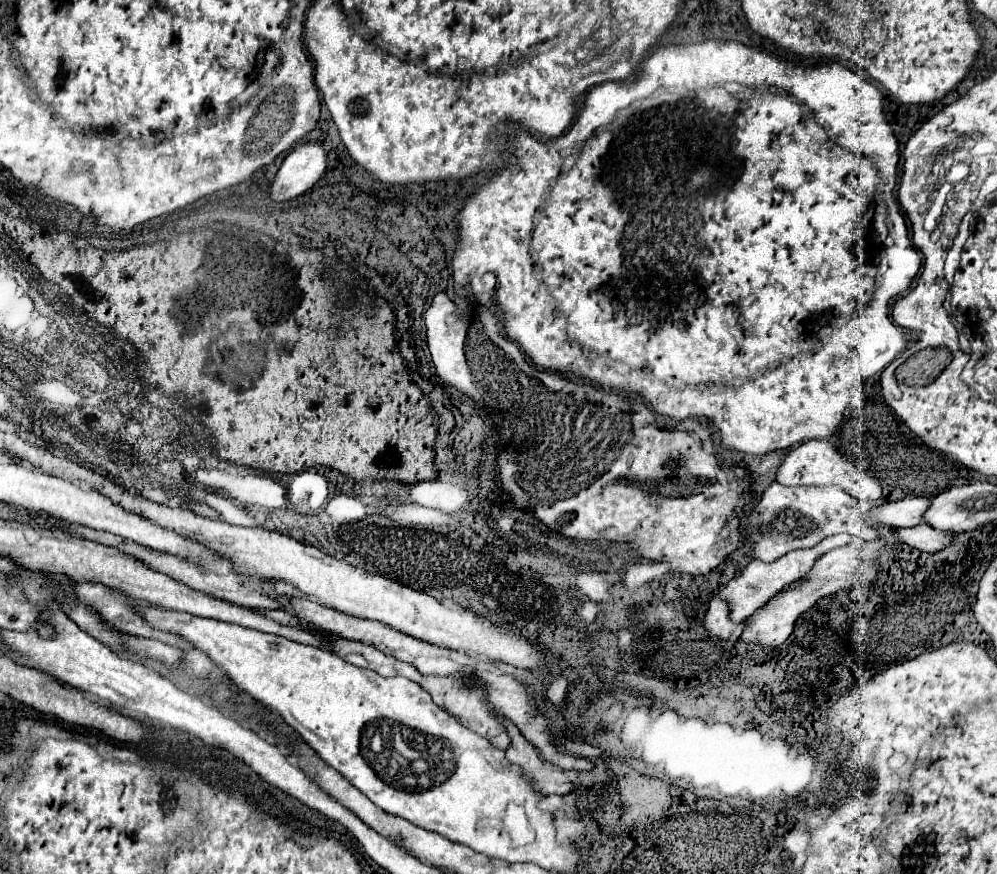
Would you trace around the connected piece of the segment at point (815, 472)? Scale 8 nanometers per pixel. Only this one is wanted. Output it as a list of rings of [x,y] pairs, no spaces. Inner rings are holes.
[[[806,441],[792,449],[788,457],[782,461],[776,473],[776,483],[780,485],[836,485],[842,487],[846,493],[850,493],[856,499],[862,501],[876,501],[882,497],[882,487],[874,477],[868,477],[866,473],[858,471],[850,461],[846,461],[828,441]]]

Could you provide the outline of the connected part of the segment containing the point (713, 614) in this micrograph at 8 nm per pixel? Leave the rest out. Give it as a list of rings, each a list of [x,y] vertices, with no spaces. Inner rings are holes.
[[[718,597],[710,601],[710,607],[704,617],[704,627],[710,637],[714,639],[724,639],[724,641],[738,641],[744,623],[732,623],[728,619],[728,607],[722,603]]]

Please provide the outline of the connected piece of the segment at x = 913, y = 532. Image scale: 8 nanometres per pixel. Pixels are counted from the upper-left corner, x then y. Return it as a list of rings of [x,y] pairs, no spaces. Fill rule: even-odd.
[[[920,523],[910,529],[892,529],[890,533],[894,535],[896,545],[910,545],[914,549],[930,551],[930,553],[940,551],[954,541],[954,533],[942,535],[942,531],[930,531],[926,523]]]

